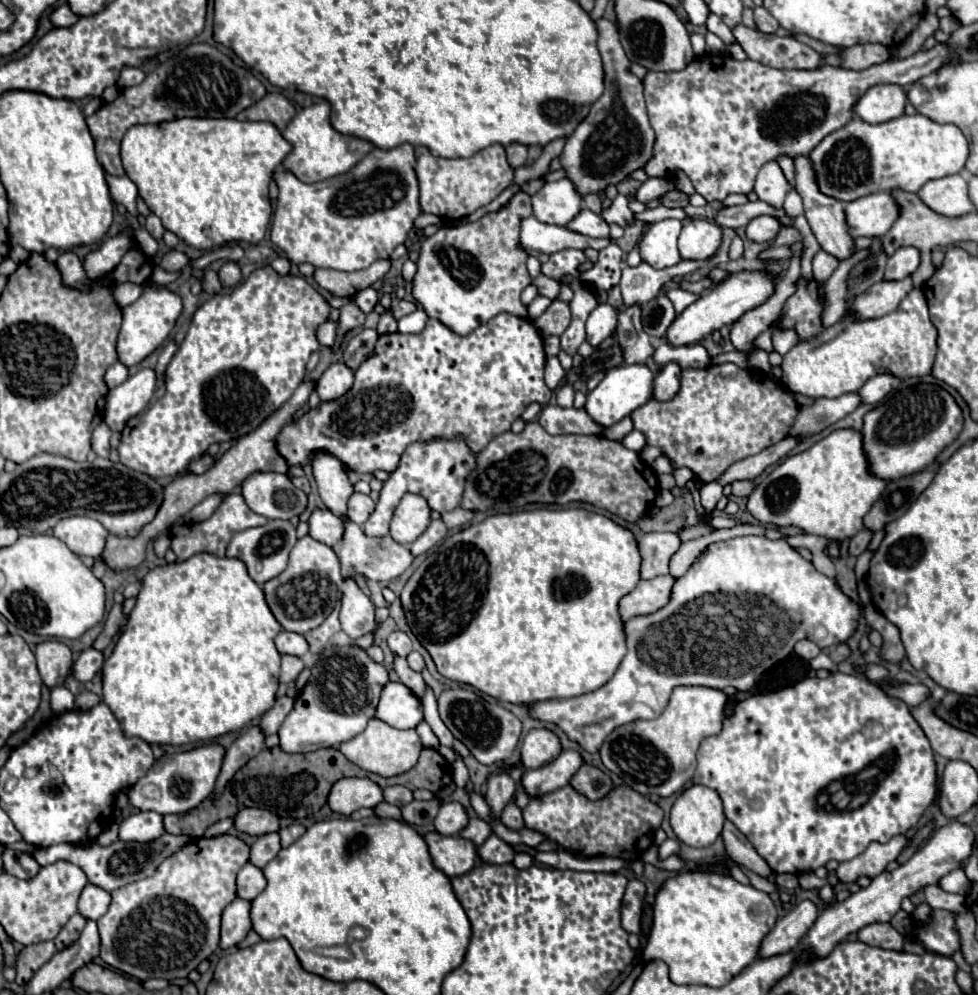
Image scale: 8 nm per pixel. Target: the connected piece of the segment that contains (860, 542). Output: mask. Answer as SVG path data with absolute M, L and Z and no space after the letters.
M862 529L860 533L856 533L852 539L850 539L850 543L848 543L848 553L850 555L860 555L860 553L864 553L866 551L866 547L868 547L868 543L870 543L870 537L872 537L872 533L870 531L866 531L866 529Z

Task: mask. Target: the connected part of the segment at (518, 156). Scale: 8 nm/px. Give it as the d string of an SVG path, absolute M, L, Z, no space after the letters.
M512 143L506 147L506 155L508 155L508 161L514 169L526 165L526 159L528 159L528 147L522 145L522 143Z

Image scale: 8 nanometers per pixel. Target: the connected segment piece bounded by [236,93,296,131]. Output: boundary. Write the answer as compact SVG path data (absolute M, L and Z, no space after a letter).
M268 93L266 97L262 97L256 105L240 111L236 115L238 121L270 121L274 123L280 131L286 129L286 123L294 117L296 109L292 107L292 103L288 101L286 105L286 97L282 93Z

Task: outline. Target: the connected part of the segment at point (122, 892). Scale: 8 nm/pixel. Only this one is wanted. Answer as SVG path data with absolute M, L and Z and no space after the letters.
M226 833L214 839L198 837L188 843L176 855L168 857L152 877L140 879L132 885L120 887L112 891L112 903L104 917L98 919L100 929L100 959L136 979L178 979L186 977L190 971L198 967L200 961L208 959L210 953L218 947L220 939L220 915L222 909L236 899L236 873L248 861L248 843L238 835Z

